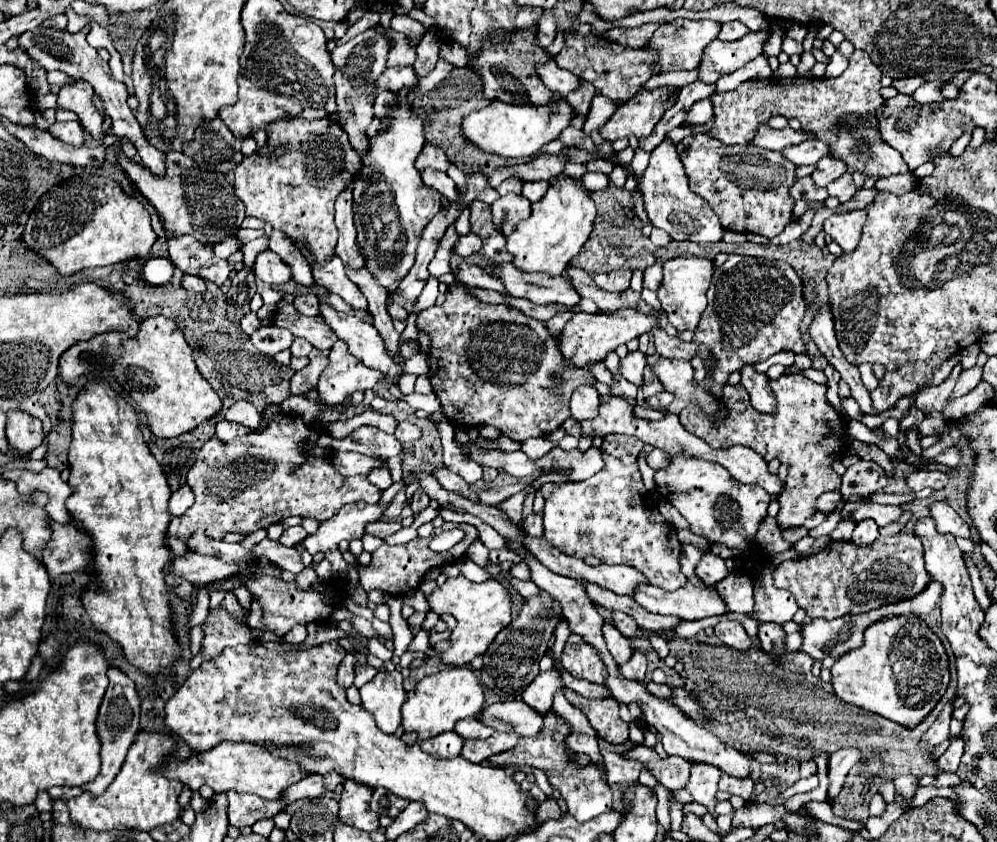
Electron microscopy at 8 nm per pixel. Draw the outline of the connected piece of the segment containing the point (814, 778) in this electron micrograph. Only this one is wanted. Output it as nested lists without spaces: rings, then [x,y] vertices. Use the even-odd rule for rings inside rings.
[[[817,774],[811,775],[807,778],[801,778],[794,785],[786,789],[783,793],[780,794],[782,800],[787,800],[791,796],[798,793],[805,793],[815,789],[819,784],[819,779]]]

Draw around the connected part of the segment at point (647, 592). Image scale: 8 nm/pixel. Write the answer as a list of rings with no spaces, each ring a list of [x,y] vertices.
[[[689,581],[669,593],[655,585],[637,585],[637,593],[633,593],[633,601],[651,613],[675,615],[683,621],[695,621],[711,615],[721,615],[727,611],[725,603],[719,595],[709,587],[693,587]]]

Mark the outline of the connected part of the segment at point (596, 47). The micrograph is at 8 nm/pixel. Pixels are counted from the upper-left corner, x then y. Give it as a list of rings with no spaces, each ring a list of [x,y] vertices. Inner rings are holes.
[[[579,33],[567,35],[567,43],[565,43],[563,51],[555,57],[555,61],[559,67],[577,73],[581,79],[593,83],[597,87],[597,91],[605,91],[607,97],[621,101],[621,103],[631,99],[643,87],[643,83],[659,71],[657,67],[651,69],[651,63],[657,61],[655,51],[651,51],[651,49],[625,49],[617,43],[603,39],[601,35],[589,35],[589,37],[583,37]]]

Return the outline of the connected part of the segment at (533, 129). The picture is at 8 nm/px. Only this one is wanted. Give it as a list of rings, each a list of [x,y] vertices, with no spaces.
[[[559,93],[553,97],[553,103],[547,107],[505,105],[501,101],[493,101],[487,107],[483,107],[463,119],[461,135],[465,137],[465,141],[469,141],[473,147],[477,147],[483,153],[525,161],[525,159],[535,157],[535,153],[543,145],[557,139],[557,135],[569,125],[569,119],[573,115],[575,115],[573,109],[565,101],[565,97]]]

